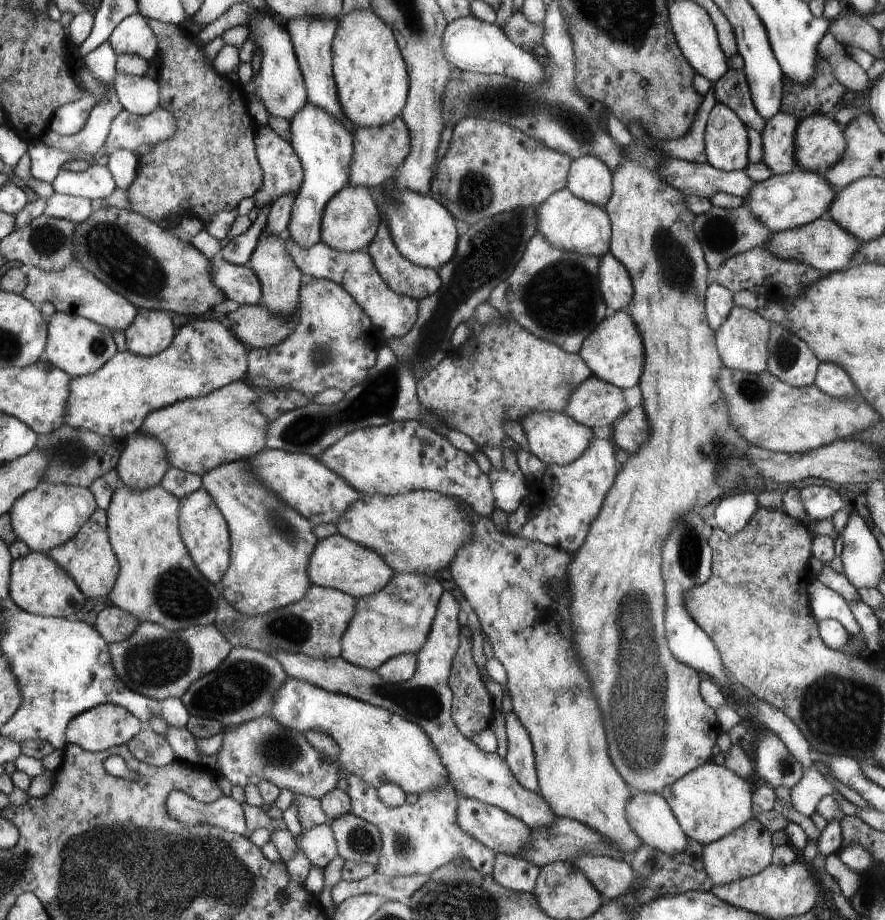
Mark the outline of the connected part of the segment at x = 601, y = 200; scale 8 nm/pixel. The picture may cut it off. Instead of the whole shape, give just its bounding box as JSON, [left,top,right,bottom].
[567,155,614,207]

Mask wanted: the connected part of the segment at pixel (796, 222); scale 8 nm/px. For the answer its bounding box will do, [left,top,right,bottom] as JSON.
[744,166,836,232]

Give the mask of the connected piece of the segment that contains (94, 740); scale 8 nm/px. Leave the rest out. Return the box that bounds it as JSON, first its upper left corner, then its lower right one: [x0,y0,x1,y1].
[67,704,143,752]

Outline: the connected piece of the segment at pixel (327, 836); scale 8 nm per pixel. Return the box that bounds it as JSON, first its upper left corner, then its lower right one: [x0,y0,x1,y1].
[293,823,339,868]

